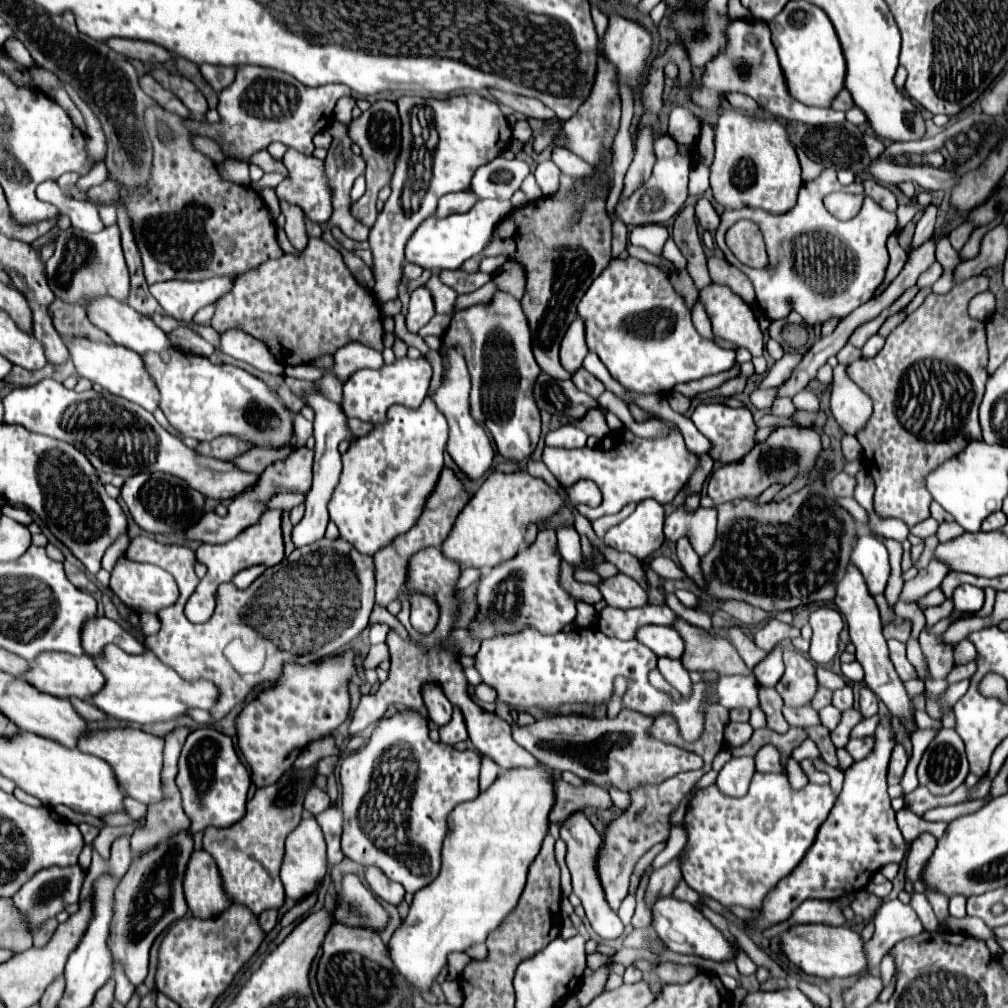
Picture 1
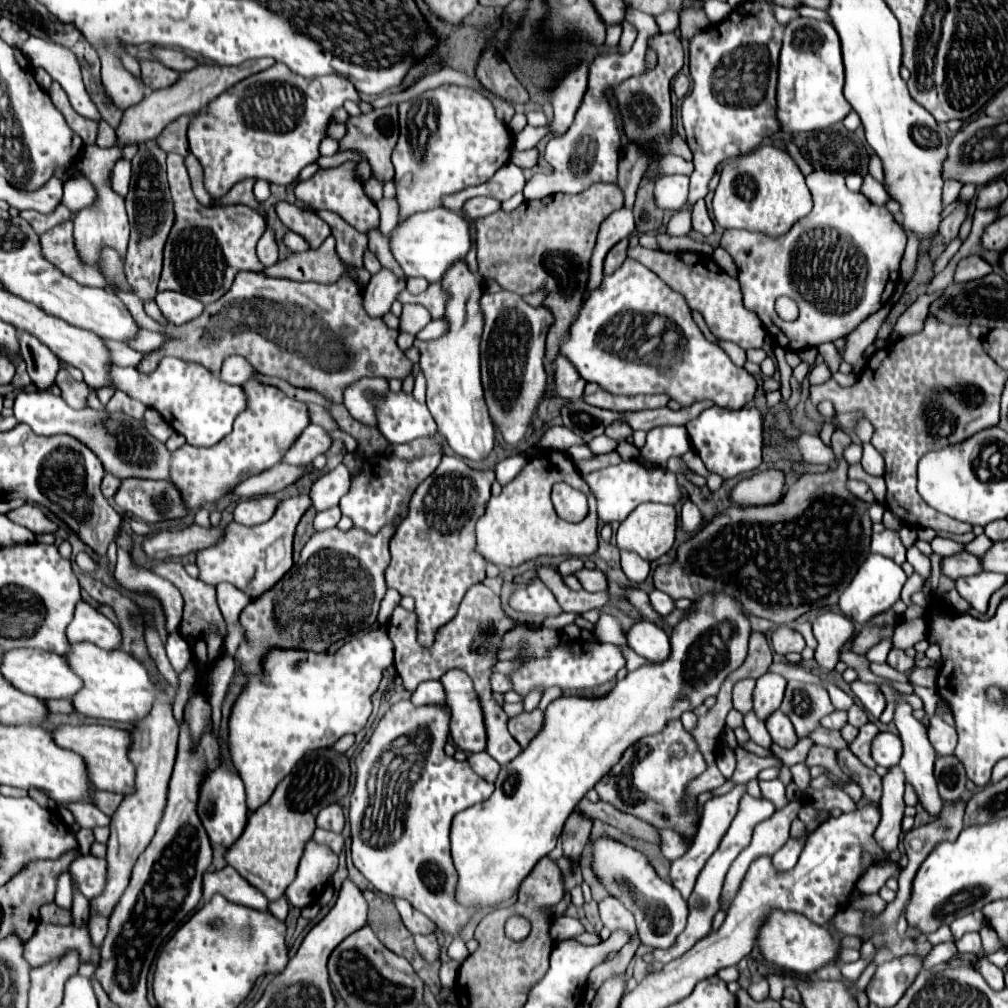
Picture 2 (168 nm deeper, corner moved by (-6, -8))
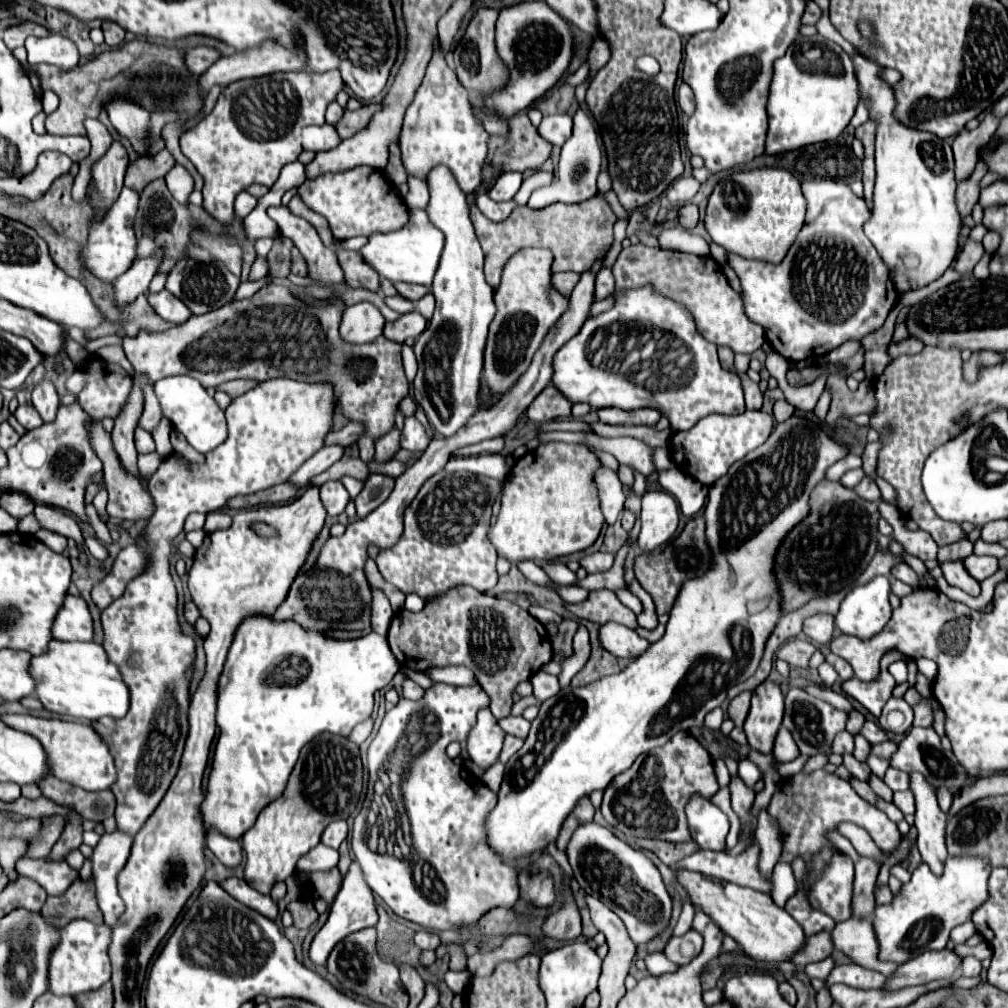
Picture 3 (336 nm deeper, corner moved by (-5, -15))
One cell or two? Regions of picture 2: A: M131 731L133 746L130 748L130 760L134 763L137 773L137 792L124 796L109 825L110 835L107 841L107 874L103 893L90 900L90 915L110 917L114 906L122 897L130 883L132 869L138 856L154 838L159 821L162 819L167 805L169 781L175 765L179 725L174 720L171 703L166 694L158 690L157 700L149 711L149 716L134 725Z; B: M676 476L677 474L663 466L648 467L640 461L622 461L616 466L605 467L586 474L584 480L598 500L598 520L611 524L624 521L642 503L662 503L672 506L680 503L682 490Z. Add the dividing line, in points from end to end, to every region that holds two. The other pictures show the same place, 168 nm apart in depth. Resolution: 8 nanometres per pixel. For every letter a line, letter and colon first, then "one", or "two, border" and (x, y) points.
A: one
B: one

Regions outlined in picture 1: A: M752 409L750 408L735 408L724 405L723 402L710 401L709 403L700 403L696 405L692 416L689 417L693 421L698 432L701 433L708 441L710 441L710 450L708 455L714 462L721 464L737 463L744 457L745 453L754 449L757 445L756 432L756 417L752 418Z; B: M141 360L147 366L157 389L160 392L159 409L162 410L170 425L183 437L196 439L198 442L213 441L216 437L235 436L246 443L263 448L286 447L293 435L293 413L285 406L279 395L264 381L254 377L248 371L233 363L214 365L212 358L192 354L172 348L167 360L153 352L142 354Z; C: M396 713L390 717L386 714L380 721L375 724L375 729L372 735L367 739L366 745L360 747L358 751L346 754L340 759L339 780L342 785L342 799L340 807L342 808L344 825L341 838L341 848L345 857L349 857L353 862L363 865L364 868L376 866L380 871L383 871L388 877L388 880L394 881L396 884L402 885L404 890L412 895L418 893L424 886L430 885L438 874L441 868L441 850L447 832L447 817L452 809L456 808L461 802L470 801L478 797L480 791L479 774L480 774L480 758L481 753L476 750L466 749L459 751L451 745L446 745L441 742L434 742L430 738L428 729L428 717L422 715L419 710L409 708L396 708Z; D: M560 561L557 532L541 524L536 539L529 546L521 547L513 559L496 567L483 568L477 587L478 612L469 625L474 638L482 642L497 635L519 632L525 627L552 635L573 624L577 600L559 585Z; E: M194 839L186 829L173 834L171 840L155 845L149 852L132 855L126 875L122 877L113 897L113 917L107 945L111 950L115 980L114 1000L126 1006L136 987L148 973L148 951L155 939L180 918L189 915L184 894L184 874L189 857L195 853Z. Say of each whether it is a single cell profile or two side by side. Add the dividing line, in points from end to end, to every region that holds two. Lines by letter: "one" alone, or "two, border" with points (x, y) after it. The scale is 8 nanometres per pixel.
A: one
B: one
C: one
D: one
E: two, border (115, 965), (118, 964), (120, 966), (125, 977), (135, 987)

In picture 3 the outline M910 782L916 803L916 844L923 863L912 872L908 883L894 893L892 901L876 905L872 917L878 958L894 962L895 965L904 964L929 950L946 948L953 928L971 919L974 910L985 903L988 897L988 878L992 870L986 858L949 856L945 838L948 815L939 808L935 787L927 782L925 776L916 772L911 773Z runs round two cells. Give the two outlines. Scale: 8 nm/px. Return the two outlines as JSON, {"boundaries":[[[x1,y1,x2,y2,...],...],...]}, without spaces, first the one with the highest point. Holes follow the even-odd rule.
{"boundaries":[[[913,772,910,782,916,803,914,825,918,831,917,848,922,862,929,866,933,875,941,876,949,856,945,838,948,815,939,808,935,787,927,782,925,776]],[[948,856,941,876,934,876,929,866,921,863,892,901,876,905,872,928,879,960,900,965,929,950,946,948,953,928,971,919,974,910,985,903,991,870,989,861,979,856]]]}

